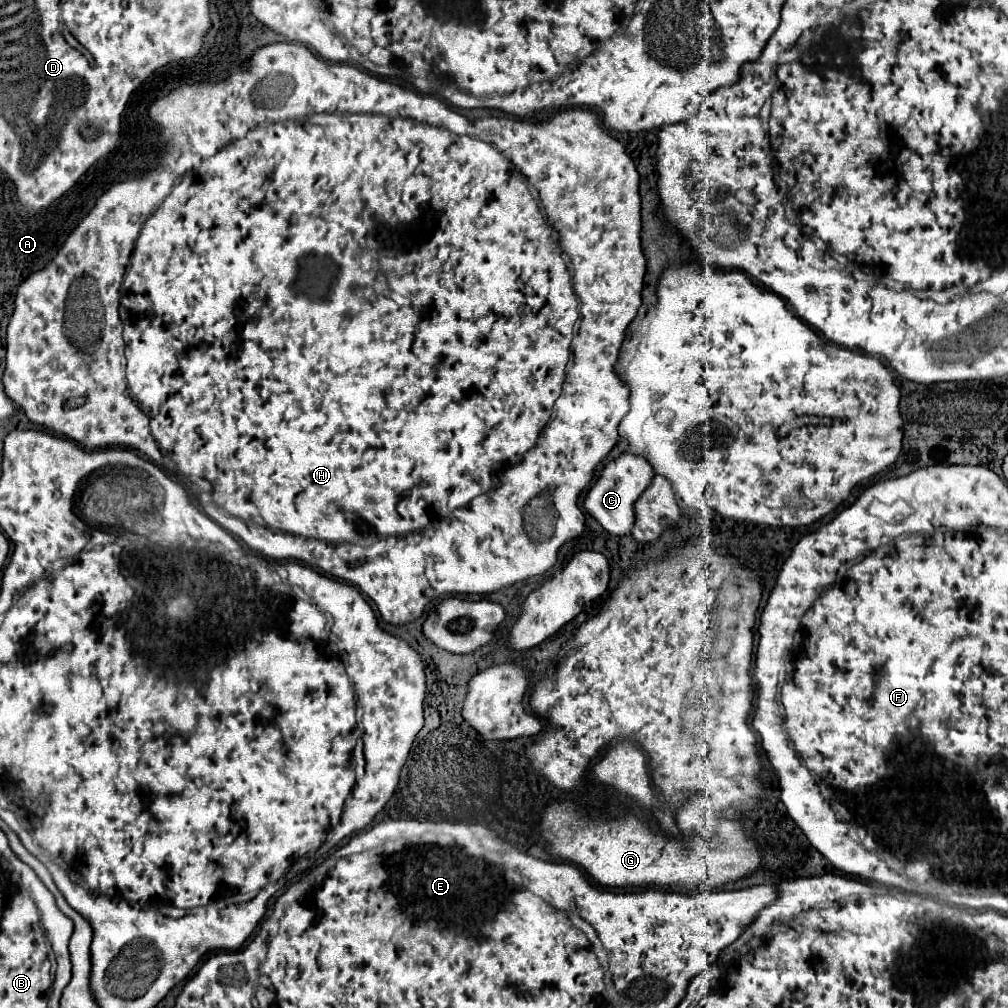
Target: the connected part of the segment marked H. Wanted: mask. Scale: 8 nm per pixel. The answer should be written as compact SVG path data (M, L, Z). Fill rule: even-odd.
M271 43L255 49L245 65L233 69L223 81L183 85L157 99L149 107L149 117L157 125L161 137L157 165L147 169L141 177L129 177L107 189L85 219L71 231L57 255L19 285L15 311L7 327L7 369L3 375L7 395L23 407L33 423L45 425L83 447L127 447L147 455L157 465L163 463L161 451L167 453L179 471L199 489L207 491L215 505L227 515L217 511L205 493L201 493L199 499L203 511L223 529L237 535L251 551L277 561L299 561L329 577L357 585L361 593L375 601L381 617L391 625L407 625L419 619L433 601L453 595L487 595L551 569L557 561L559 547L585 531L585 515L577 503L579 495L591 483L597 465L615 447L619 437L617 425L629 411L629 389L613 373L613 365L625 339L625 329L641 305L645 275L645 257L639 237L641 213L637 213L637 199L641 199L637 185L639 173L623 145L599 125L597 113L567 109L545 123L515 121L511 117L469 121L431 95L379 81L353 65L321 61L307 47L297 43ZM373 537L388 538L381 538L369 547L334 546L323 542L371 543Z

